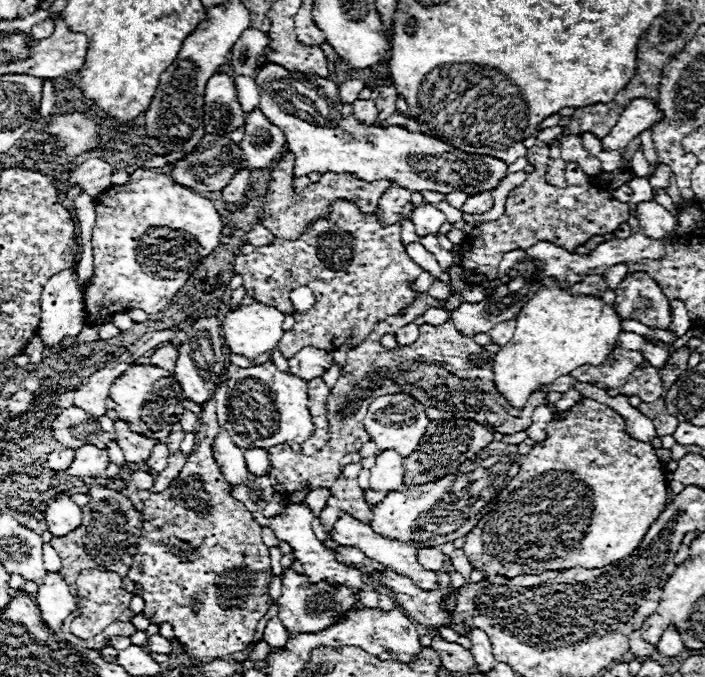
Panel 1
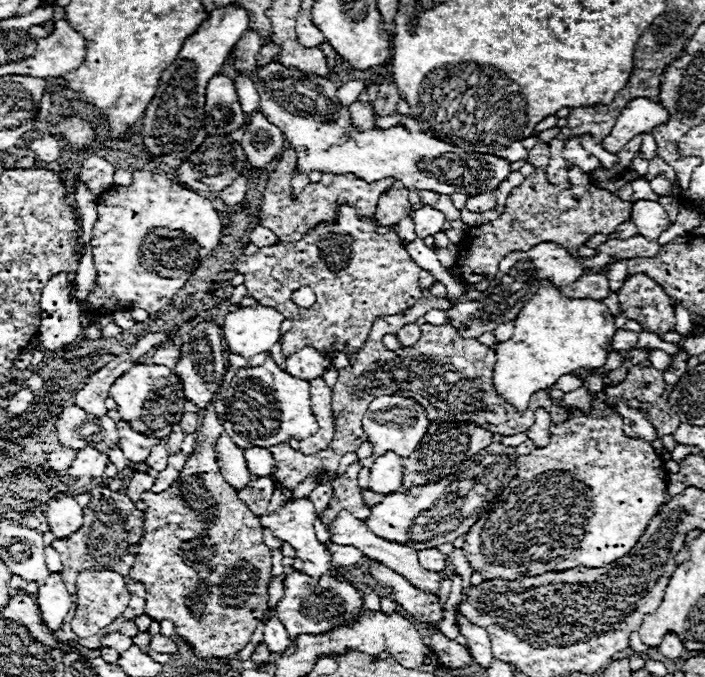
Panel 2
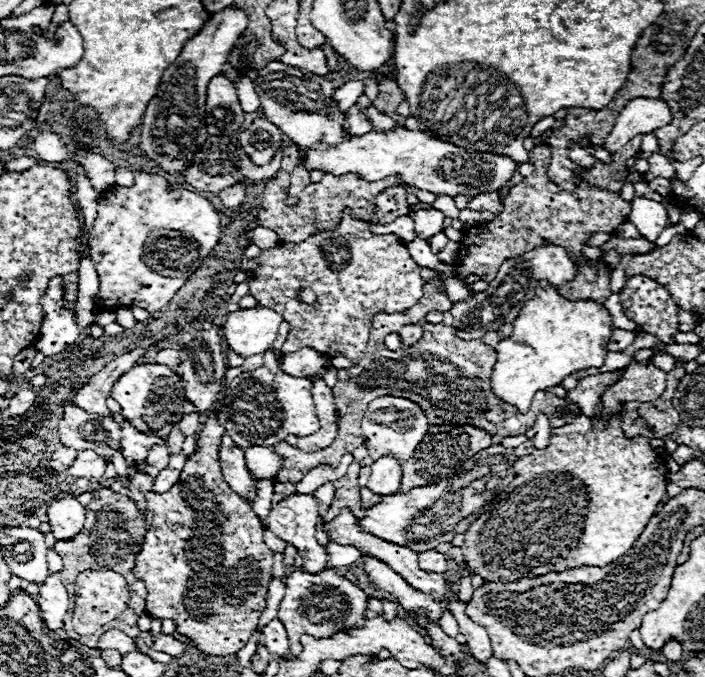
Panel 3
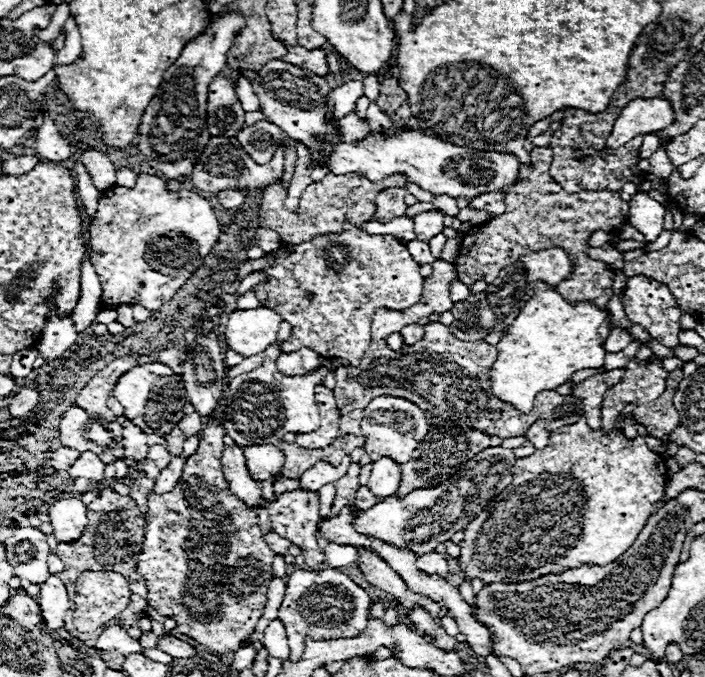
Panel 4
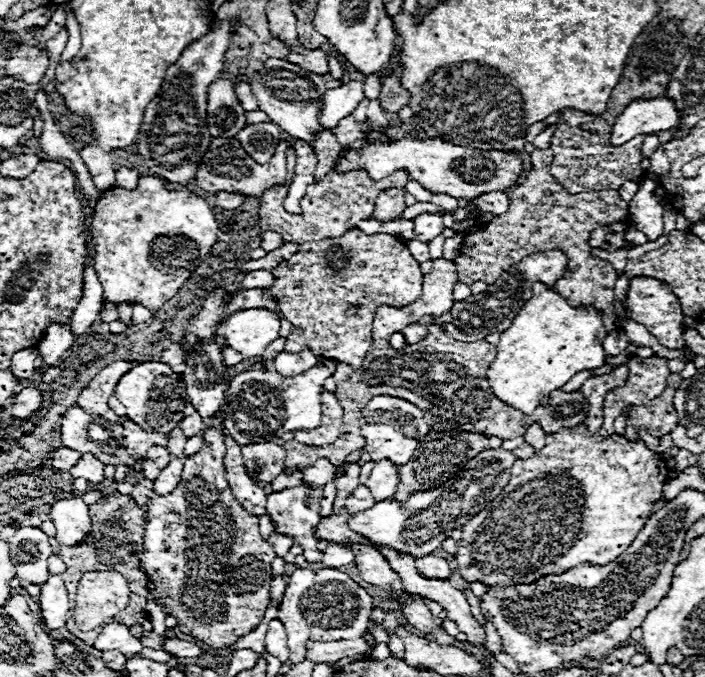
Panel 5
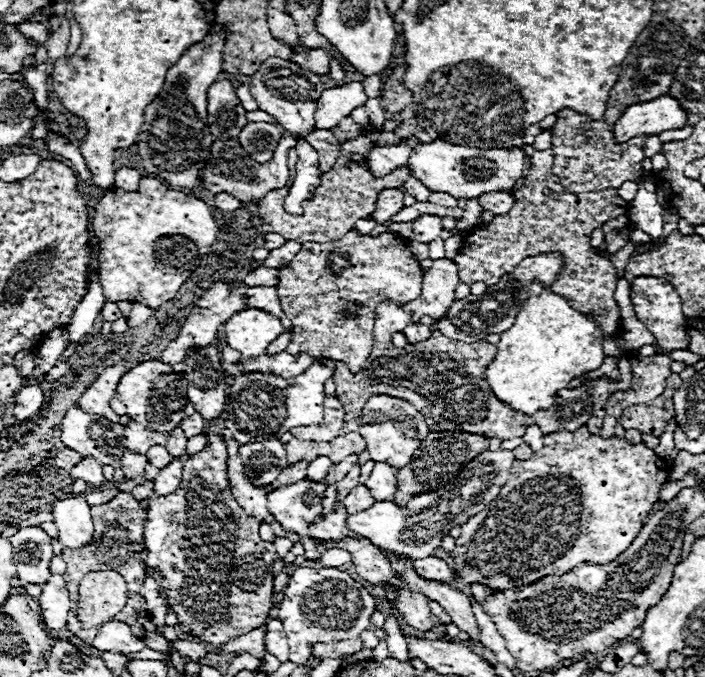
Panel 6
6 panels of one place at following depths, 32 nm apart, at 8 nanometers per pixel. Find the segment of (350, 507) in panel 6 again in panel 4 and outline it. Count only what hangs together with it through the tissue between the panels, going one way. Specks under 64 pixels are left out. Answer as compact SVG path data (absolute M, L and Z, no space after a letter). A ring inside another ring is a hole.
M360 486L360 490L358 490L358 508L360 510L366 510L366 508L372 508L376 502L378 502L378 498L366 488L366 486Z

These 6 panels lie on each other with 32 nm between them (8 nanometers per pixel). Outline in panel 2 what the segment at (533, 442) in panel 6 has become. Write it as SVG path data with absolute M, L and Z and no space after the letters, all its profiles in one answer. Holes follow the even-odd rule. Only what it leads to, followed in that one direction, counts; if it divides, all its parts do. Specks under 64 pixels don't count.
M536 410L536 420L526 430L526 434L536 446L546 446L546 442L548 442L548 426L550 426L550 414L546 410Z

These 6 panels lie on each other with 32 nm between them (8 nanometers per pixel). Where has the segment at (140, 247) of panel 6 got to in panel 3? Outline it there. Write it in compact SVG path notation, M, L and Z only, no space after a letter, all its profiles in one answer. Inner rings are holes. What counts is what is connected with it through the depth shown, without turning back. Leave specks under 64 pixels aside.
M134 172L134 186L112 186L112 190L104 190L98 198L98 218L90 232L90 256L100 280L96 306L100 310L104 306L108 310L140 306L150 314L158 312L218 244L220 228L220 218L206 198L186 188L170 188L170 182L158 174Z

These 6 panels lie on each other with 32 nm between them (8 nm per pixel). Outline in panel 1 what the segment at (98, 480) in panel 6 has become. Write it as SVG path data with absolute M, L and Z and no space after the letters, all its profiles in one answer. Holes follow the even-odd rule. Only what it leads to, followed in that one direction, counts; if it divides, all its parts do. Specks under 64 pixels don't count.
M84 444L74 452L76 452L74 462L66 470L70 476L100 476L110 464L106 452L92 444Z

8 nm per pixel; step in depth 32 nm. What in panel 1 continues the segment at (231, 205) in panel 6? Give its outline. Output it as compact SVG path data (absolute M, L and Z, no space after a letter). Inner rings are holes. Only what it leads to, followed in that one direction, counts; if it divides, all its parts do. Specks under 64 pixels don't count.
M242 166L230 180L230 184L222 190L222 198L224 202L238 202L244 192L246 192L246 186L248 186L248 178L250 178L250 168L248 166Z

